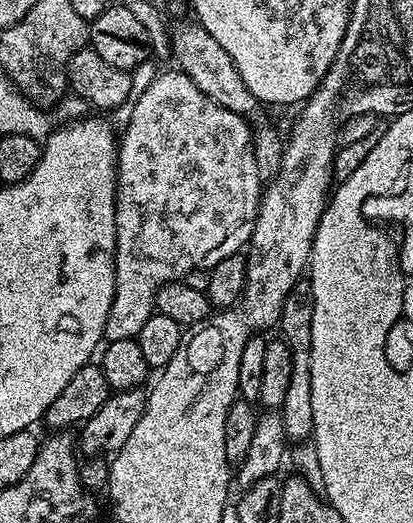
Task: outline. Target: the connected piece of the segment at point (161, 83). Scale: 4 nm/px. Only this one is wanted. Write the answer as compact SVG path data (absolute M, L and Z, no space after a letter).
M179 69L164 71L144 92L135 96L131 104L132 116L128 119L128 128L118 139L118 158L116 160L116 284L114 285L114 297L110 305L110 313L106 317L104 326L104 339L108 343L114 341L126 341L135 339L137 333L146 325L146 321L154 313L156 307L156 295L166 283L183 280L190 269L202 267L210 269L222 261L222 257L243 252L248 239L254 229L256 214L260 208L260 196L262 194L262 182L258 175L258 168L255 164L255 149L252 145L253 128L245 116L224 109L222 105L216 104L202 93L194 85L190 77L184 75Z

